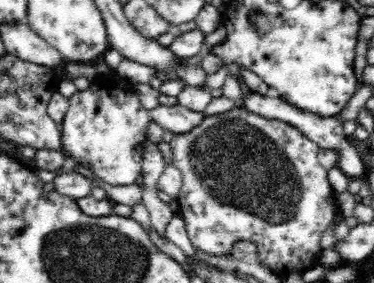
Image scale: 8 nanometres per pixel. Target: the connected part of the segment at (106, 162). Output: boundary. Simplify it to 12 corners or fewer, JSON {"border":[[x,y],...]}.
{"border":[[98,80],[69,98],[71,159],[110,185],[134,185],[152,123],[178,135],[204,116],[144,109]]}

